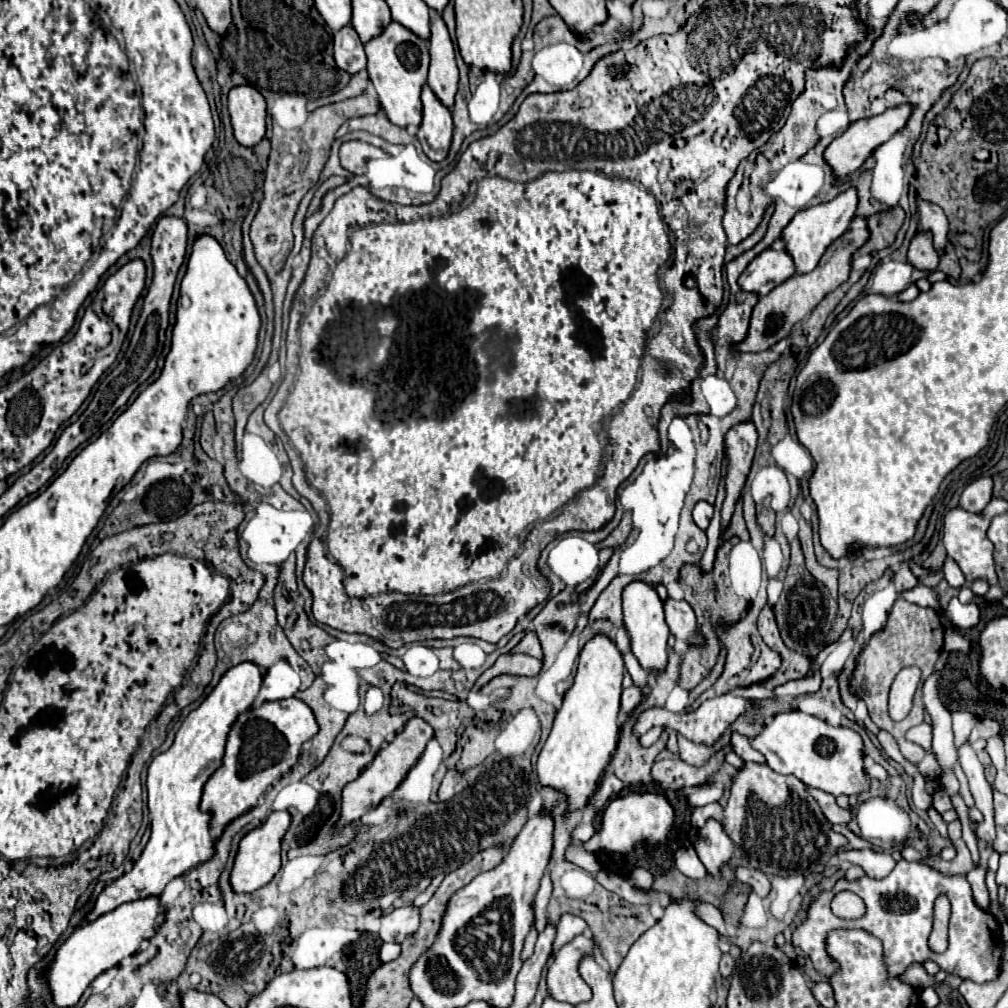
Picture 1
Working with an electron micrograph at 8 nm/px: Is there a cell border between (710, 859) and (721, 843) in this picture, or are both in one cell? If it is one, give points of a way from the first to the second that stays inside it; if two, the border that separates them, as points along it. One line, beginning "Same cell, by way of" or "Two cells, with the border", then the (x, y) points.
Same cell, by way of (720, 854)

